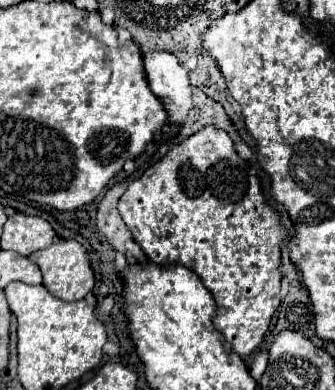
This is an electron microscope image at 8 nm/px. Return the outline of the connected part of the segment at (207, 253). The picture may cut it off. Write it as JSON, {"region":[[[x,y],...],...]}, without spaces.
{"region":[[[203,127],[183,143],[175,145],[159,163],[151,165],[135,179],[119,199],[119,215],[155,265],[185,265],[197,273],[217,301],[213,325],[231,343],[233,351],[249,357],[263,341],[271,317],[281,305],[281,245],[289,241],[279,213],[263,197],[259,179],[245,171],[245,161],[237,155],[231,137],[213,127]]]}

